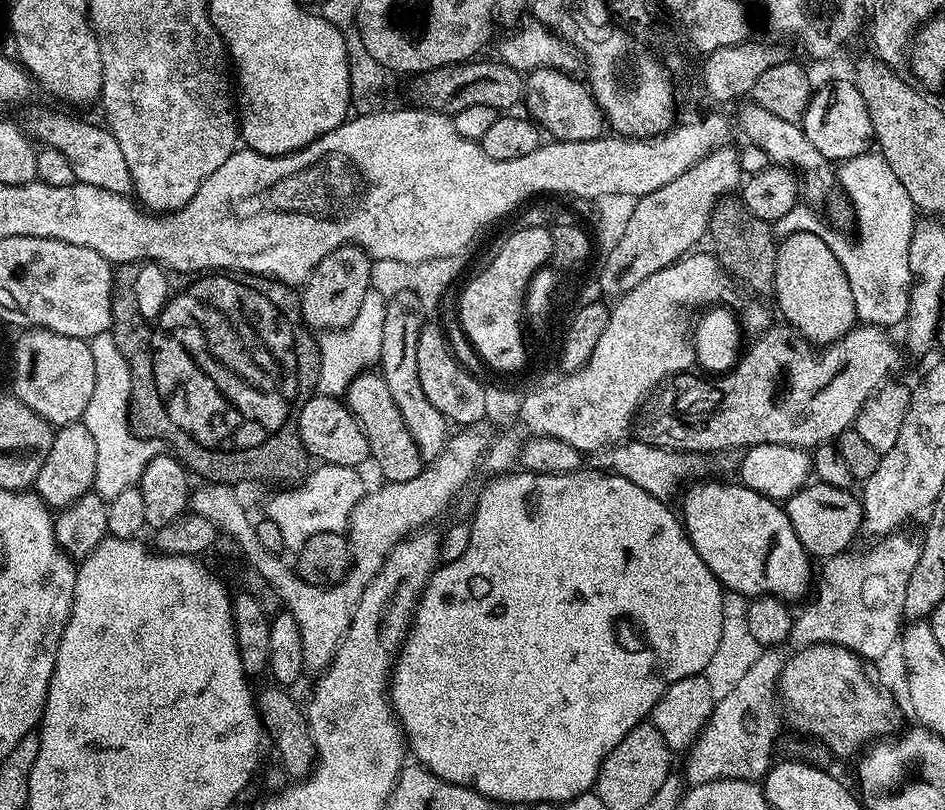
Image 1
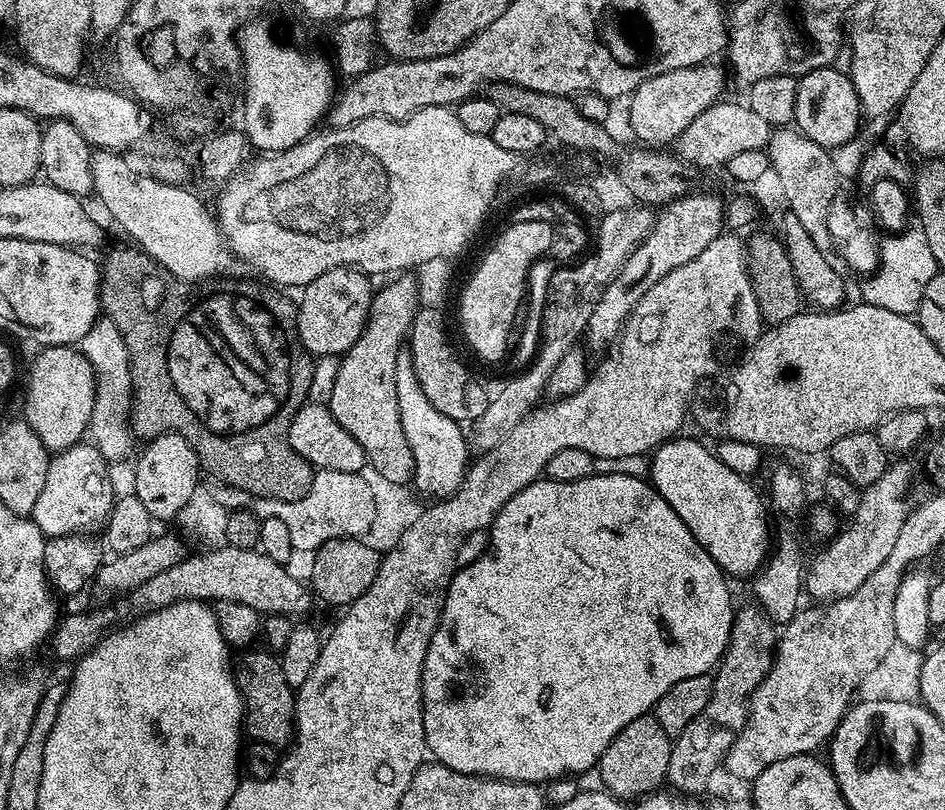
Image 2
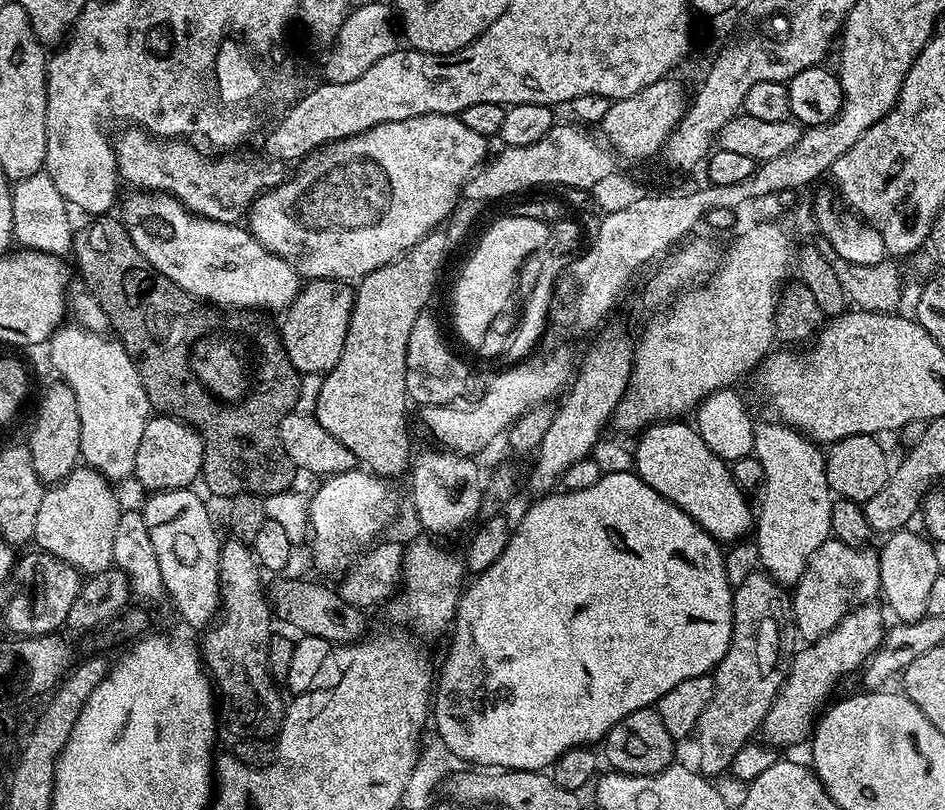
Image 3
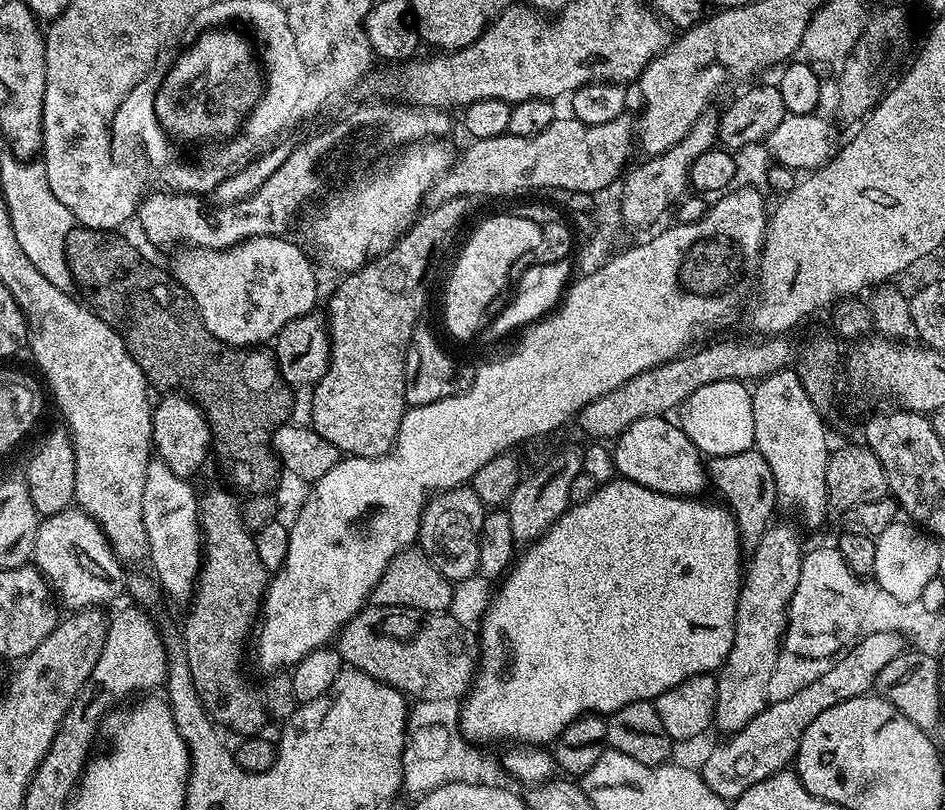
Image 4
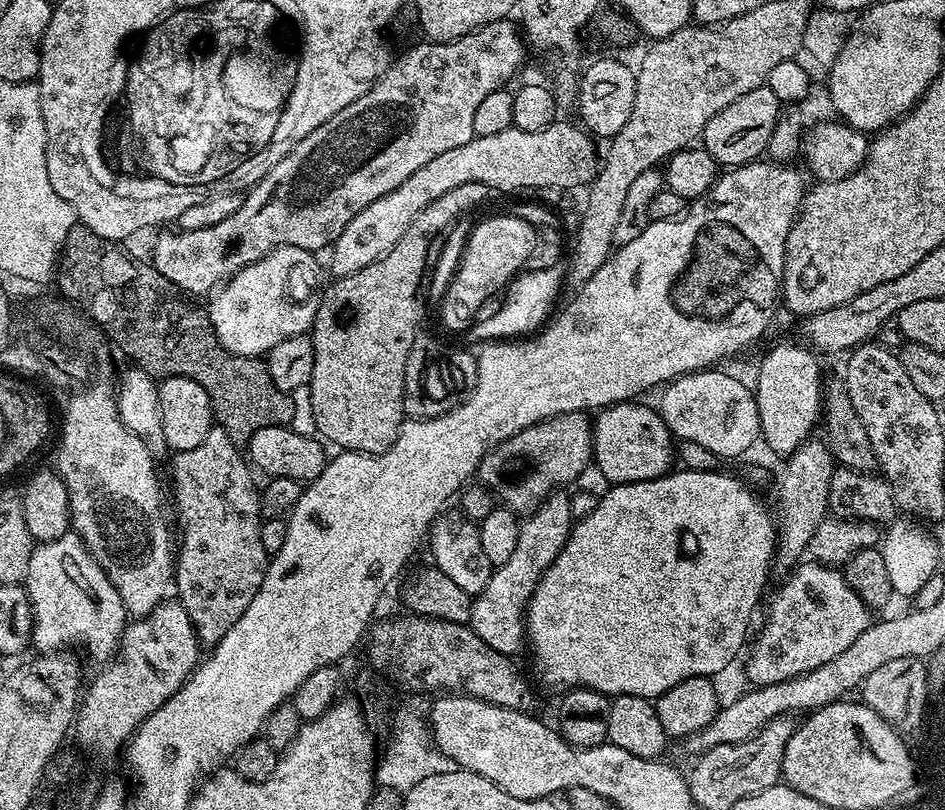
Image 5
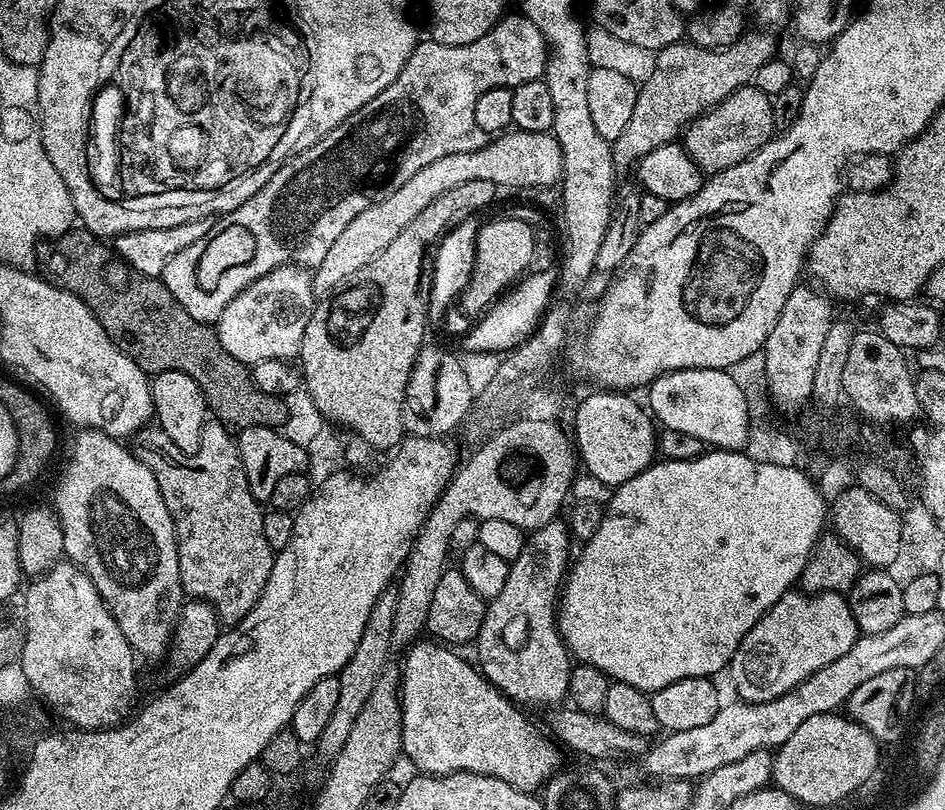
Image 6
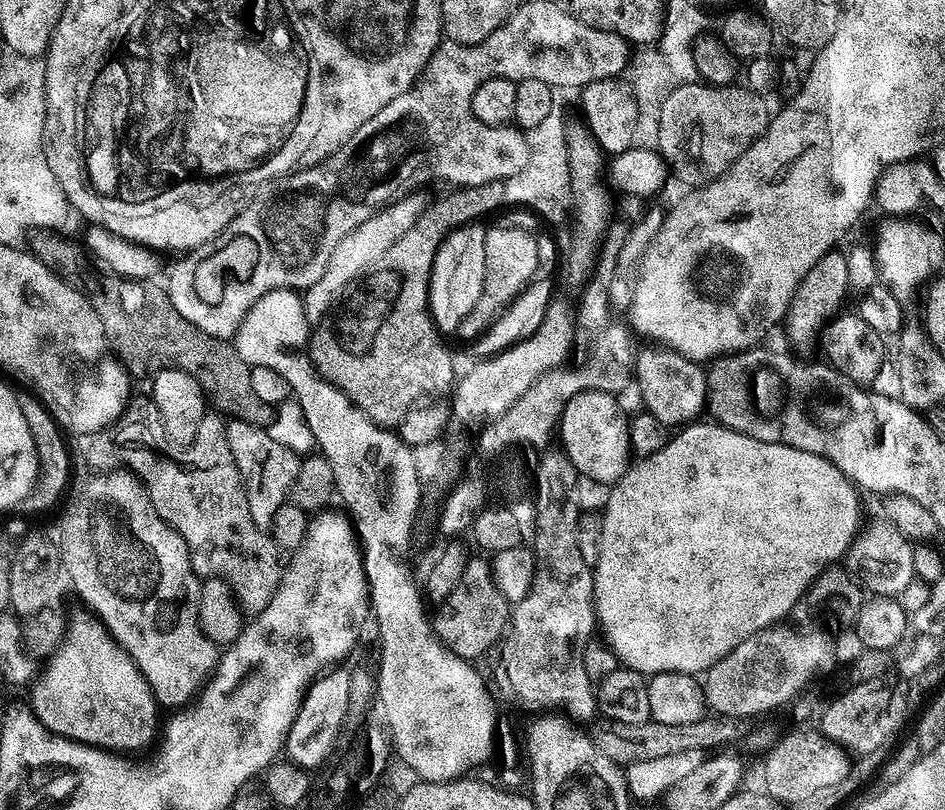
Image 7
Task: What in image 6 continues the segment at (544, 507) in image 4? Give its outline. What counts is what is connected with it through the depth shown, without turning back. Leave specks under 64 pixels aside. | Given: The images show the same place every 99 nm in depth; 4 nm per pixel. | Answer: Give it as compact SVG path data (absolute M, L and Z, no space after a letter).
M563 519L551 520L546 526L536 529L525 539L522 554L518 554L518 558L510 561L506 586L502 586L502 590L493 600L487 601L484 609L482 626L474 641L474 648L477 648L476 656L480 659L479 671L485 680L489 680L502 695L507 696L517 706L556 706L568 695L568 683L574 664L570 659L568 645L560 638L558 597L570 567L568 551L572 547L574 541Z

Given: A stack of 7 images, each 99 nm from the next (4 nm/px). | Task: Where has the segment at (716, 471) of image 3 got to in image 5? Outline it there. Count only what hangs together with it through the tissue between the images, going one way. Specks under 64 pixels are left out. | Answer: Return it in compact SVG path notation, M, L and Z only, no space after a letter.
M644 402L609 404L607 408L601 408L595 413L592 425L592 455L598 470L602 470L602 474L606 474L609 485L653 480L659 476L667 476L673 467L674 437L672 431L666 426L666 422L660 417L660 413L655 407L647 408L646 405L640 403Z

